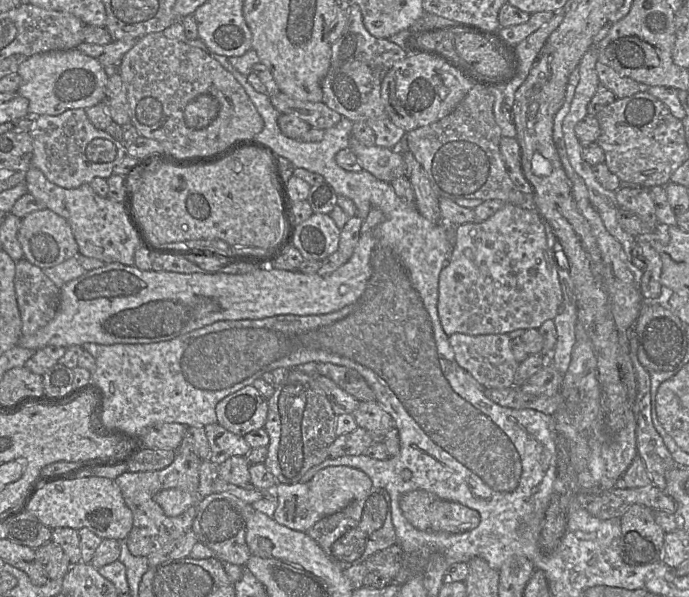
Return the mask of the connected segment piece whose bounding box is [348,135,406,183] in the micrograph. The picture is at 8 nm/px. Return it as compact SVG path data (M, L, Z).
M353 135L348 148L357 157L362 169L377 179L391 183L406 175L406 165L402 153L398 150L377 146L365 146Z

